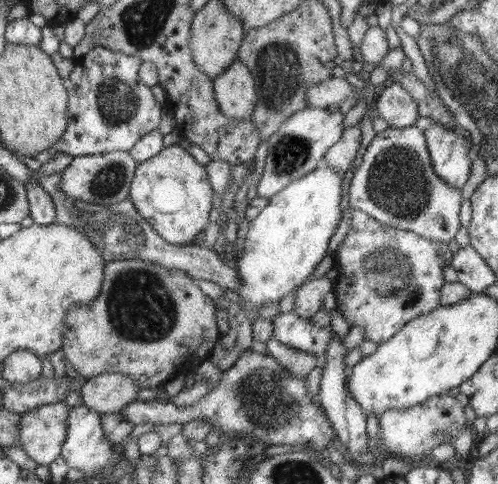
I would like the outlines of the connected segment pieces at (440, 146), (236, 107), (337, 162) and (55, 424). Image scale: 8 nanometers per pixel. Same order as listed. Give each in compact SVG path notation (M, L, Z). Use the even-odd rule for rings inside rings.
M419 116L414 125L424 133L435 173L444 180L444 182L447 182L448 186L455 189L462 189L470 174L469 142L460 135L458 131L443 127L428 117Z
M238 58L227 69L212 81L217 105L222 114L235 121L250 119L257 99L252 74Z
M360 122L355 126L343 129L340 140L326 151L322 163L334 167L341 179L344 178L346 171L360 150L361 140Z
M58 401L22 415L18 423L18 448L37 465L52 464L66 441L68 412L65 401Z

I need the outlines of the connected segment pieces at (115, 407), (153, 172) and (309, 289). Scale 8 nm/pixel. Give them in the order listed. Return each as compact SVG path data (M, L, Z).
M120 373L99 374L81 381L78 393L88 408L102 414L118 413L139 399L139 384Z
M176 144L166 146L155 157L138 163L128 198L134 203L140 217L146 219L164 240L188 245L189 242L196 244L196 234L204 231L210 222L209 212L214 194L207 168Z
M316 276L314 279L306 281L296 293L293 311L300 318L310 319L321 309L324 296L332 292L333 283L325 276Z

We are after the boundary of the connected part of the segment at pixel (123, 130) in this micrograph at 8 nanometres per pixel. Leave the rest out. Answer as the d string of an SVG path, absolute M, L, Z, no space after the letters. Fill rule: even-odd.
M95 46L88 54L76 59L72 72L63 79L68 94L66 130L52 146L39 152L35 159L41 163L48 162L58 151L71 154L73 157L102 154L113 150L129 151L148 131L158 129L162 106L154 99L151 88L140 80L141 63L139 56L113 51L105 46Z

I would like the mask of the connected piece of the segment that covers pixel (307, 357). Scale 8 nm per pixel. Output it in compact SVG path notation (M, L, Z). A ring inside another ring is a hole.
M270 337L265 342L267 354L273 356L281 367L289 370L299 377L306 377L316 366L317 356L304 352L278 342L274 337Z

